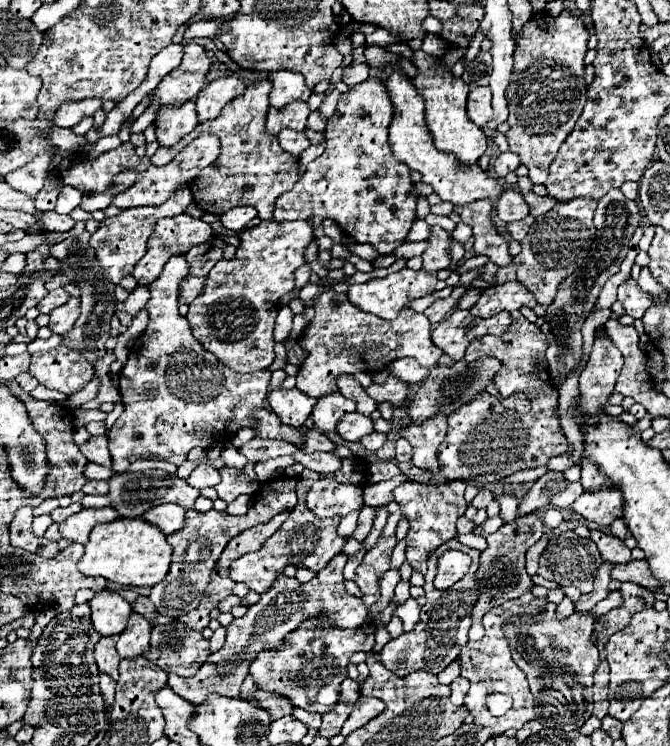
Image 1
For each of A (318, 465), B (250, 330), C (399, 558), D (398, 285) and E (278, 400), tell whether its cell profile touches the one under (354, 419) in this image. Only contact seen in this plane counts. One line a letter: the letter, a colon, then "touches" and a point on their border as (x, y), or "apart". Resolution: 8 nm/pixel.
A: apart
B: apart
C: apart
D: apart
E: apart

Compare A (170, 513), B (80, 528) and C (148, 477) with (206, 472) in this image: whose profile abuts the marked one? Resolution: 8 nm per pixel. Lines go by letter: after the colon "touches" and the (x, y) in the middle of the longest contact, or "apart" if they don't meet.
A: apart
B: apart
C: touches (192, 485)

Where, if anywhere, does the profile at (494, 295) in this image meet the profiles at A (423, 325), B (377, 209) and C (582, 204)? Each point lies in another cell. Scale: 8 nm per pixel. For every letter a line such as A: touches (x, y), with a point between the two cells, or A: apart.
A: apart
B: apart
C: touches (529, 291)

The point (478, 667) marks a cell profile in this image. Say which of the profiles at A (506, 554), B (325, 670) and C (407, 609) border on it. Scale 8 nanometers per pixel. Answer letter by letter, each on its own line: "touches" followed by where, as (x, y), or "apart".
A: touches (504, 603)
B: apart
C: apart

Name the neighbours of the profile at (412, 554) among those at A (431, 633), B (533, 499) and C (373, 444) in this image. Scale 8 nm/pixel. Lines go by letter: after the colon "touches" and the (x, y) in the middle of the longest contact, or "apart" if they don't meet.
A: touches (445, 542)
B: apart
C: apart

